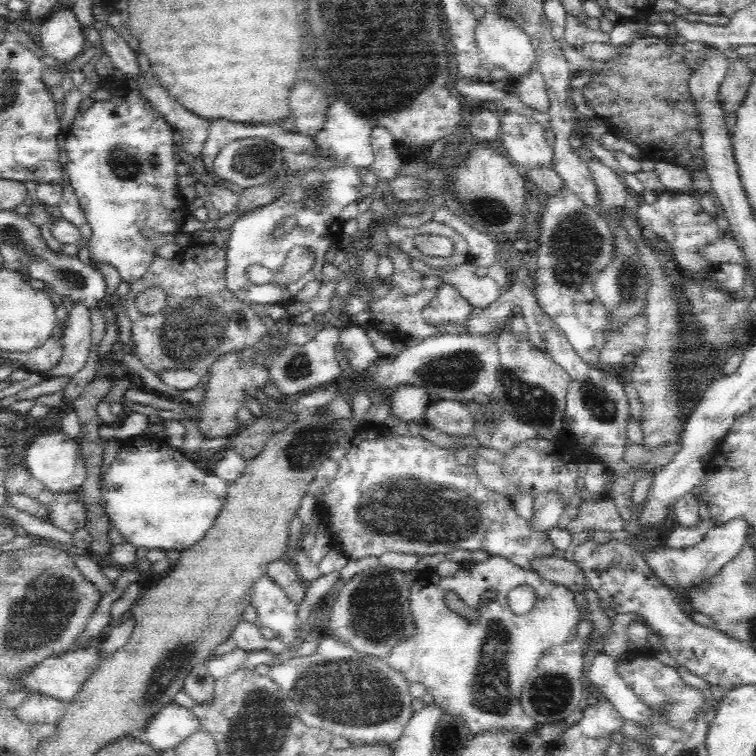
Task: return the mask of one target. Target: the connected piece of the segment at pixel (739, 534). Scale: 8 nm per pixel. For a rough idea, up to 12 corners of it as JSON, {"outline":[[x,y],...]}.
{"outline":[[734,518],[696,546],[650,550],[645,563],[673,592],[712,578],[747,544]]}

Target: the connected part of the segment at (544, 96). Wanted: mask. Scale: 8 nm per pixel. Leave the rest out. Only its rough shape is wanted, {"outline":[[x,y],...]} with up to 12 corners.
{"outline":[[538,63],[518,80],[518,96],[536,112],[549,112]]}

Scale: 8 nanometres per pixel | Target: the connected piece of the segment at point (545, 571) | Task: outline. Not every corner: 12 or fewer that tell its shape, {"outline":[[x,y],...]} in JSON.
{"outline":[[568,555],[533,558],[530,566],[544,580],[574,594],[588,587]]}

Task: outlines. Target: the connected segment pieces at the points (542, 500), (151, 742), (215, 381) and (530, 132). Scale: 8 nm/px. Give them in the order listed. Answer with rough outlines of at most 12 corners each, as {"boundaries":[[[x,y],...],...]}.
{"boundaries":[[[558,491],[533,500],[532,529],[548,533],[564,510]],[[163,706],[134,737],[159,753],[200,730],[190,706]],[[230,351],[205,373],[194,424],[208,438],[233,437],[236,412],[268,382],[269,367]],[[500,112],[498,146],[515,166],[552,168],[553,148],[528,116]]]}

